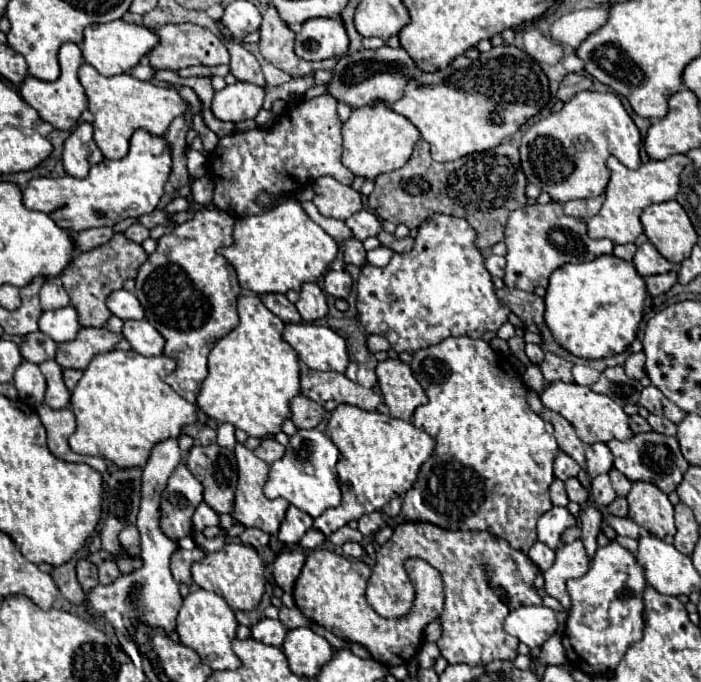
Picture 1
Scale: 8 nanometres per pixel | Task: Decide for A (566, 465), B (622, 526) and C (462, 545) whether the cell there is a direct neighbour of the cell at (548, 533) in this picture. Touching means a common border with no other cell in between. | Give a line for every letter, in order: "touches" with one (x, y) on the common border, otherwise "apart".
A: apart
B: apart
C: apart

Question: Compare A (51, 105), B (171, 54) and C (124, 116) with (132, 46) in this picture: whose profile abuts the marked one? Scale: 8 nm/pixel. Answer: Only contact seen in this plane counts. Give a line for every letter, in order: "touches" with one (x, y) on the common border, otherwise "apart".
A: touches (82, 53)
B: touches (156, 44)
C: touches (101, 73)

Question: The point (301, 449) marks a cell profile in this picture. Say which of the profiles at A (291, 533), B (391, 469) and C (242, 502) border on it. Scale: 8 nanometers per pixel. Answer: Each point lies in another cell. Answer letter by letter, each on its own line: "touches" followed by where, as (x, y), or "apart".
A: touches (302, 510)
B: touches (335, 475)
C: touches (269, 497)

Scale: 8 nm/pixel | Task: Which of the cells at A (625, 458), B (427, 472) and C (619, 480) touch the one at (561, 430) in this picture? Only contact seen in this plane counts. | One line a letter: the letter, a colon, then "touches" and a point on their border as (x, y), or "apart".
A: apart
B: touches (543, 419)
C: apart

